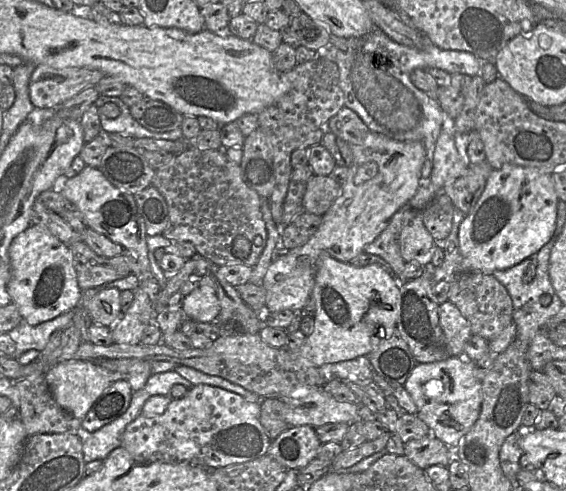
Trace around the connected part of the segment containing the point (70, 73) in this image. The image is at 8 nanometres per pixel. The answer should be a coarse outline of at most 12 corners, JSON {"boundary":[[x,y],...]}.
{"boundary":[[37,65],[35,108],[56,108],[105,76],[91,68]]}

